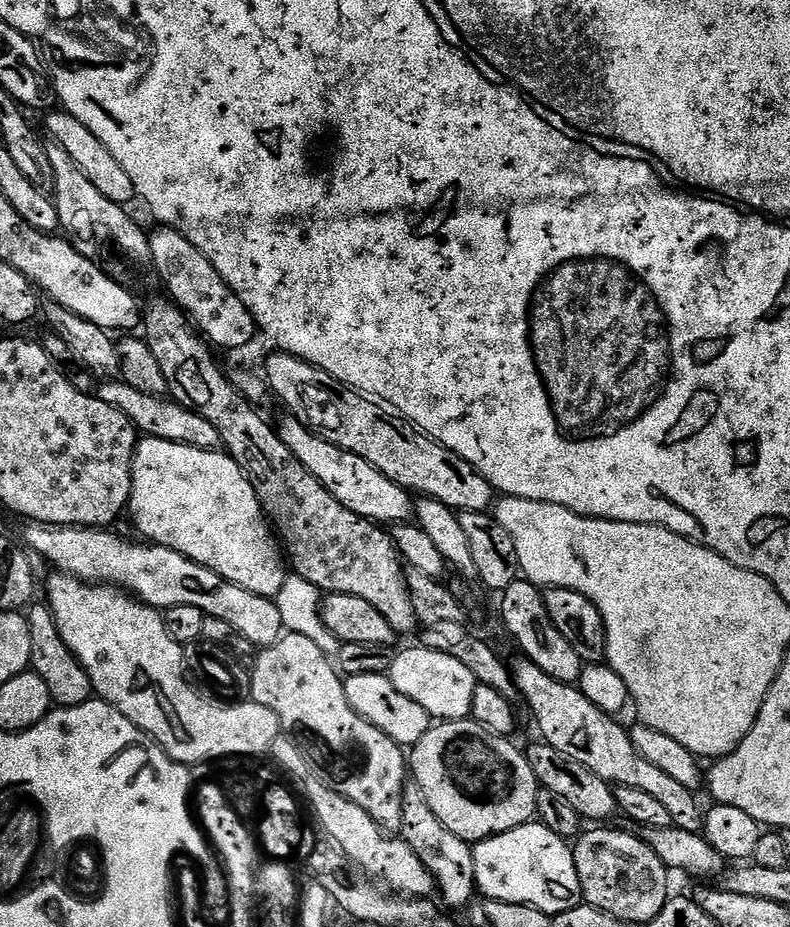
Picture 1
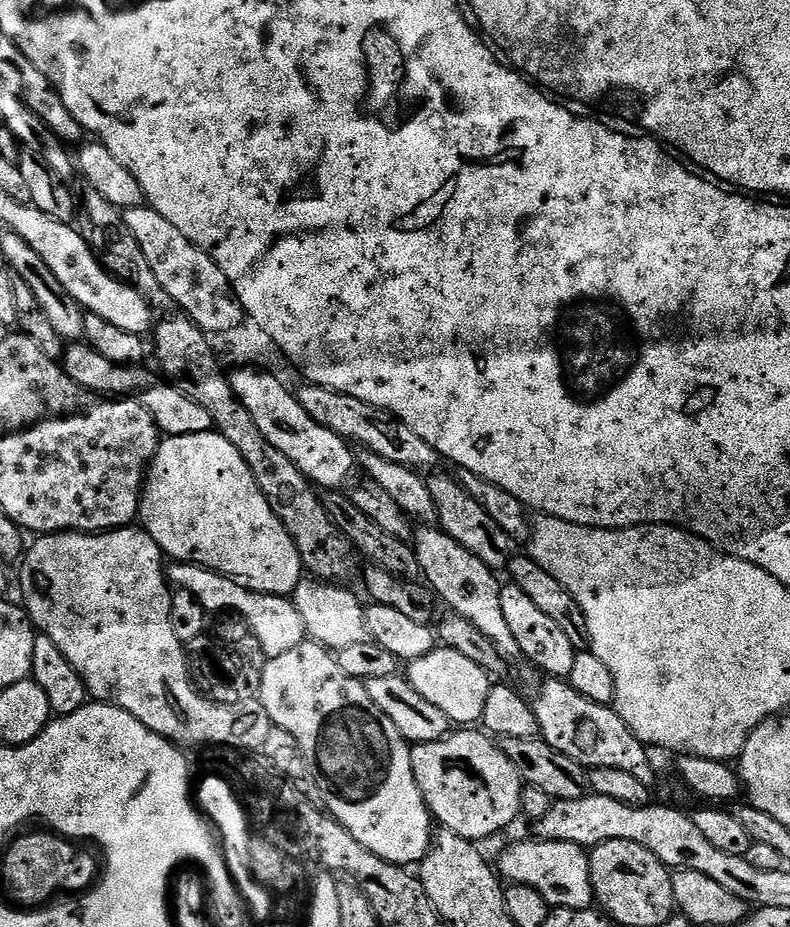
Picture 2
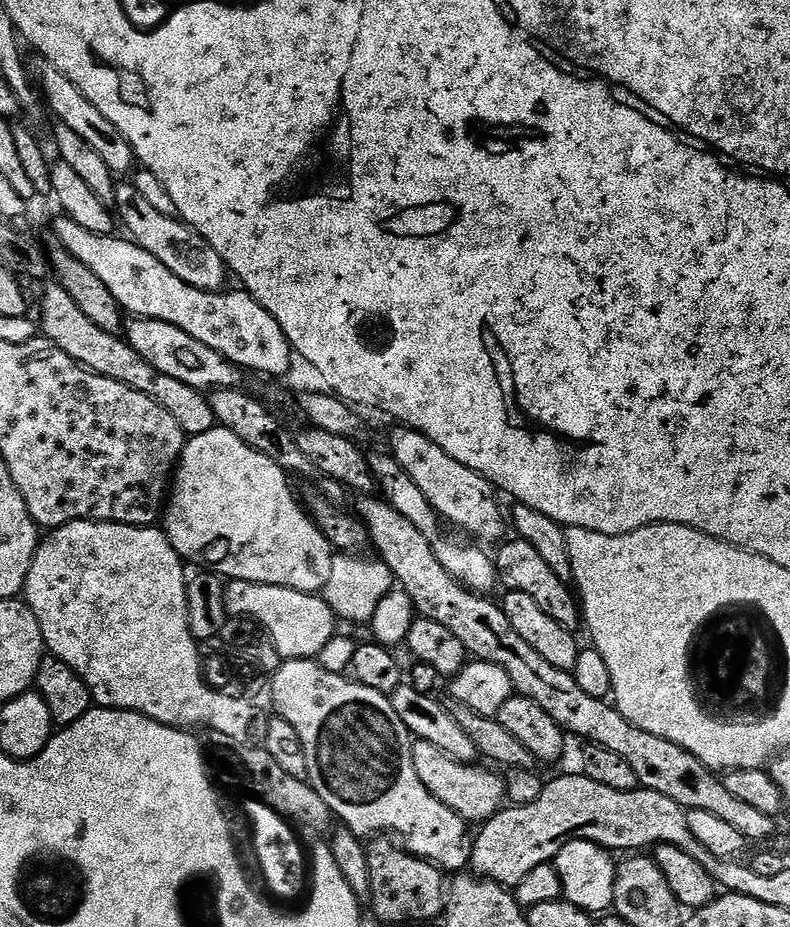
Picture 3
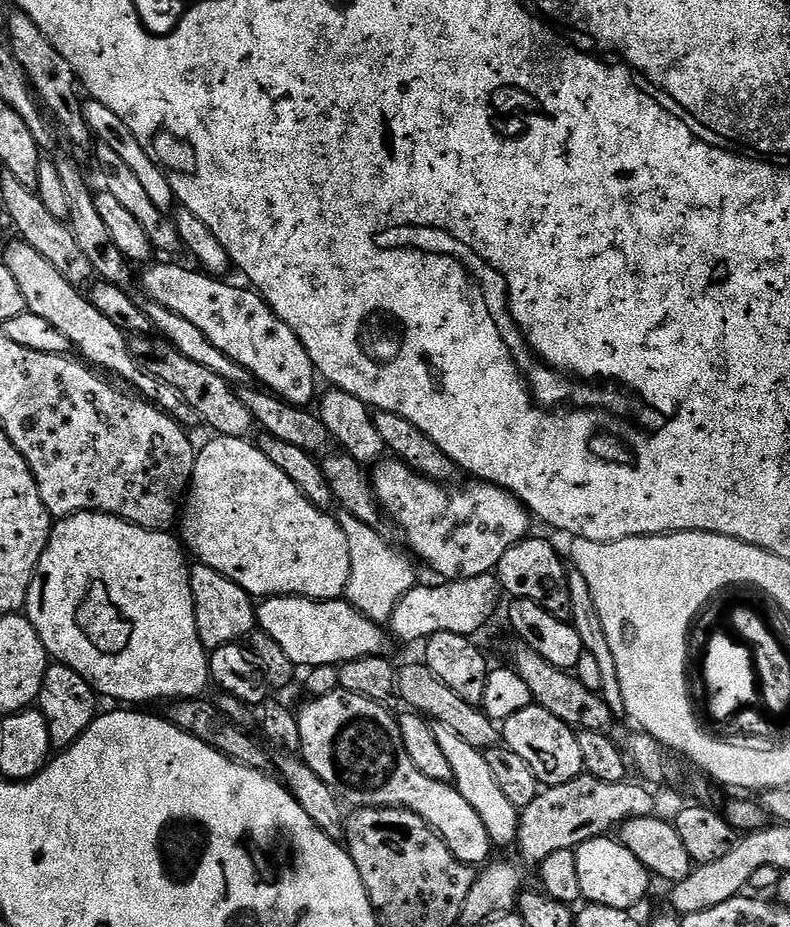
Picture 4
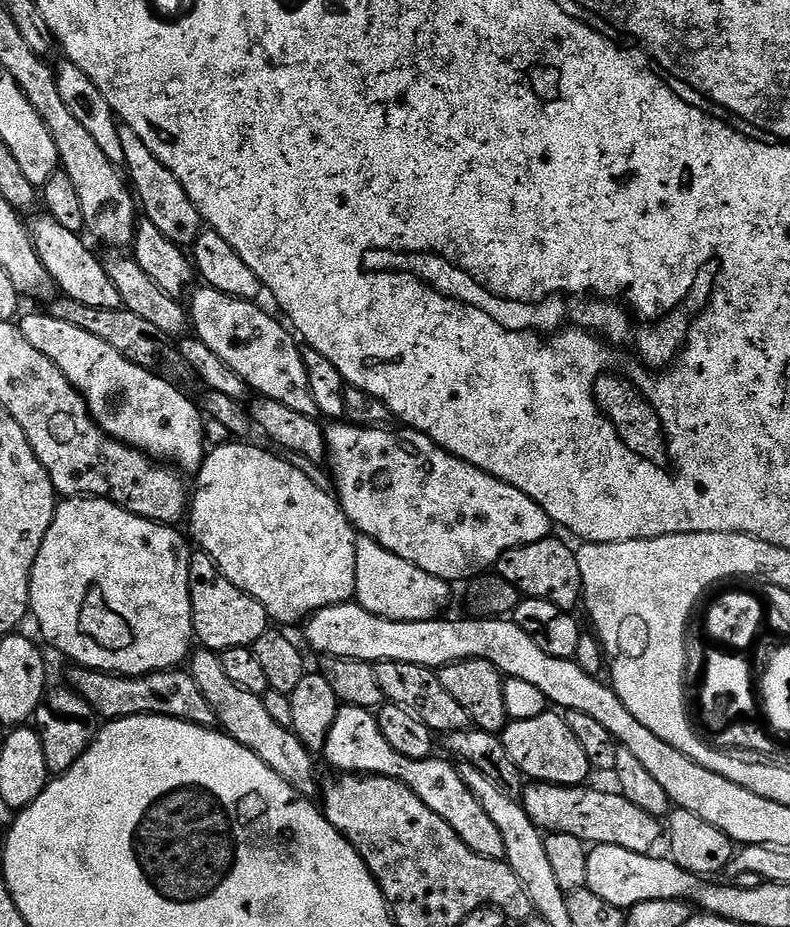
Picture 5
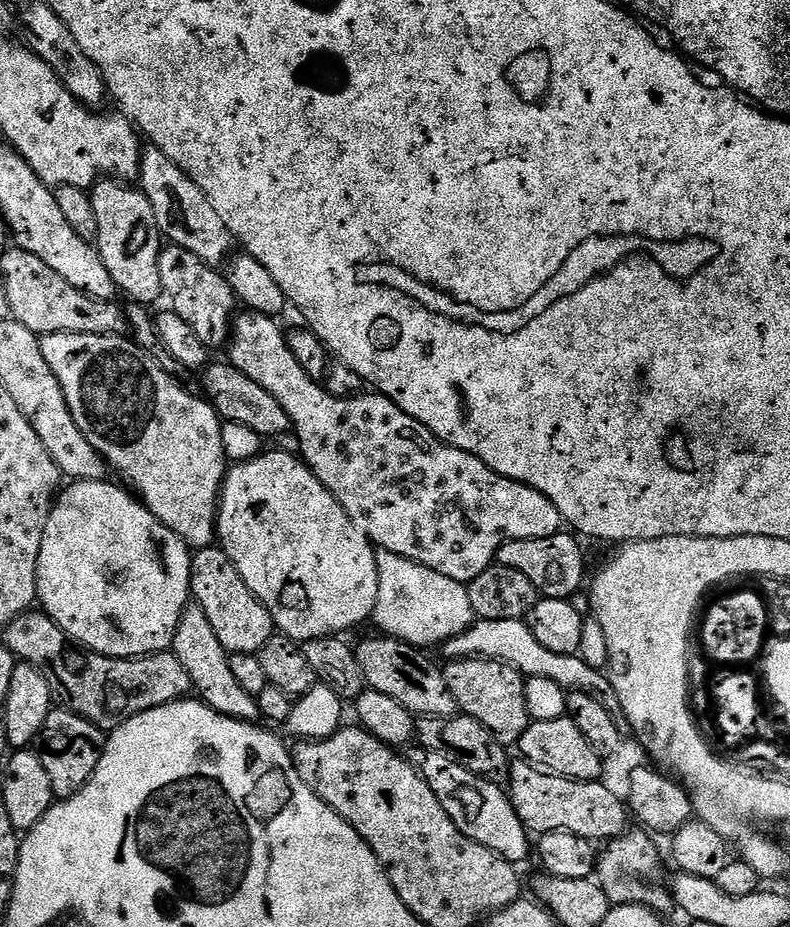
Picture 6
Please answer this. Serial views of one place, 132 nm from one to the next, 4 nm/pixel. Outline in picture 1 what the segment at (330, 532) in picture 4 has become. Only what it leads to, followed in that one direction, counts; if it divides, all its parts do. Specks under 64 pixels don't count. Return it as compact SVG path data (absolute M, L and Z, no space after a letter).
M153 436L141 439L136 445L136 456L132 459L132 489L130 490L127 511L130 513L130 516L132 512L132 520L136 523L137 530L144 535L141 537L145 541L161 544L164 548L174 550L178 554L182 554L186 558L206 566L210 570L214 570L232 584L242 586L242 590L250 590L250 594L258 594L259 596L267 596L269 598L274 598L279 594L286 575L286 560L282 555L281 545L278 543L277 537L274 535L274 529L268 517L264 515L262 506L254 494L254 486L250 486L250 482L246 478L246 474L242 474L238 462L234 462L227 452L223 450L202 450L201 448L186 446L178 442L166 442Z

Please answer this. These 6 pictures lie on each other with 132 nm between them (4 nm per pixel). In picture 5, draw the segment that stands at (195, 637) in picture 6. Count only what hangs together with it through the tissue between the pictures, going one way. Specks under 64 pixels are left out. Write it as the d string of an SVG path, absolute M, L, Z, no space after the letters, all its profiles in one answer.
M211 650L193 651L190 657L190 671L194 682L198 682L198 690L202 690L206 702L210 702L210 706L215 710L216 723L225 734L234 738L234 742L246 746L246 750L258 754L258 758L262 758L266 766L282 774L282 778L286 778L286 782L290 782L294 790L298 790L305 798L321 795L321 785L316 785L313 753L309 752L291 727L284 728L276 724L267 710L265 697L250 694L242 690L242 686L234 686L234 682L230 682L226 674L226 669L222 667L219 655Z

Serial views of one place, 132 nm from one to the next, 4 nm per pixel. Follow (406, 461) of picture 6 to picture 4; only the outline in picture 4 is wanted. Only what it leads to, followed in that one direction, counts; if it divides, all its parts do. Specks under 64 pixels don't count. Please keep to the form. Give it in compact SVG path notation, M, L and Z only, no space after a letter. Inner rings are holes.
M149 263L144 277L138 280L147 299L157 300L166 306L166 310L174 310L174 314L182 314L182 318L194 322L194 326L198 326L198 330L202 330L202 334L206 334L222 354L238 362L238 366L246 366L253 381L259 382L287 404L311 405L312 395L313 400L317 395L316 367L310 362L310 354L306 354L298 342L294 330L272 313L272 308L259 292L248 286L235 288L232 284L224 284L228 282L223 279L200 270L191 272L180 264L156 263ZM384 458L379 461L371 469L370 479L372 481L372 491L376 493L376 501L380 504L381 509L389 521L393 520L398 527L404 531L404 536L408 539L410 547L416 551L415 559L417 561L425 560L434 571L440 575L441 581L455 581L474 578L476 575L486 575L491 573L498 566L498 562L502 558L502 554L506 554L506 550L510 550L510 546L514 546L519 540L525 539L529 535L528 520L530 521L530 513L519 500L510 492L505 492L504 489L499 488L497 484L485 484L475 478L469 479L469 484L460 484L461 482L444 482L438 480L431 480L425 476L420 476L410 466L406 466L401 460L395 458Z

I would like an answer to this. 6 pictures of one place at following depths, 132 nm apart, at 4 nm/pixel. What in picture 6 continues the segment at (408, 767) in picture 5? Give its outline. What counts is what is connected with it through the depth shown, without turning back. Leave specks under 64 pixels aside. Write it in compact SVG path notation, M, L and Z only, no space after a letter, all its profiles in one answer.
M417 747L415 751L416 767L420 769L422 778L426 778L430 790L434 790L438 802L442 802L442 810L450 814L454 826L458 826L466 838L474 838L474 842L486 846L486 850L494 850L494 854L506 858L511 864L523 865L534 844L522 818L518 818L507 791L493 780L466 770L466 766L458 766L458 762L454 762L454 758L446 758L446 754L430 752L422 747Z

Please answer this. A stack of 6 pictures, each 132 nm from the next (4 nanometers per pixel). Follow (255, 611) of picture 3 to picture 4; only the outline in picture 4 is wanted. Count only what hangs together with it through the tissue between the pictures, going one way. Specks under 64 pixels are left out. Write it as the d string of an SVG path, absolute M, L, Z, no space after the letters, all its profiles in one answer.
M270 596L258 608L259 631L270 634L293 664L312 669L339 666L363 656L383 656L390 636L381 625L366 618L347 599L309 600L302 596Z

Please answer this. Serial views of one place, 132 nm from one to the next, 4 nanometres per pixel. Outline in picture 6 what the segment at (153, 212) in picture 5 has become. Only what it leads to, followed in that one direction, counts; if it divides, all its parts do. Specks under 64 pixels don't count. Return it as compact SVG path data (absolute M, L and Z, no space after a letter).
M151 146L143 149L138 187L146 194L150 206L154 206L160 235L168 244L190 250L190 254L198 254L202 262L213 266L223 265L233 255L234 237L226 222L222 222L218 210L214 210L204 191L175 162L166 158L162 150Z

